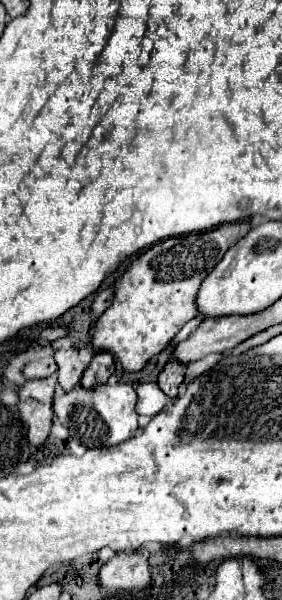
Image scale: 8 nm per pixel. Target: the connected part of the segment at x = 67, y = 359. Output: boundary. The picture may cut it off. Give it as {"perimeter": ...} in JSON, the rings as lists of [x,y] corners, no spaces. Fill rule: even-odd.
{"perimeter":[[[77,348],[55,350],[55,362],[59,366],[59,386],[69,392],[73,386],[79,384],[85,370],[83,362],[77,358]]]}

